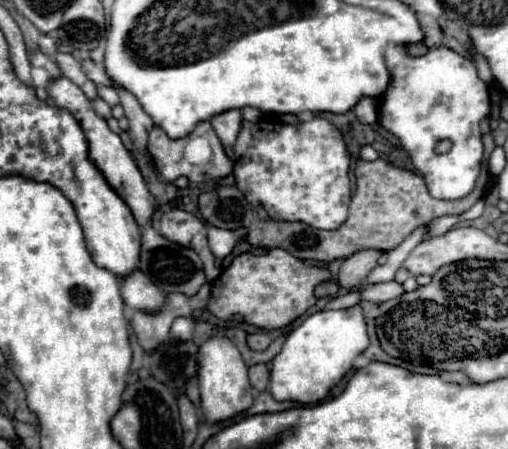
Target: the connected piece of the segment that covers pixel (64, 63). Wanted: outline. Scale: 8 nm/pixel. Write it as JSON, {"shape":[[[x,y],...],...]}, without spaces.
{"shape":[[[56,52],[56,54],[54,54],[54,60],[56,60],[56,64],[58,64],[62,76],[66,76],[66,78],[72,80],[74,84],[78,84],[90,100],[96,98],[96,84],[94,84],[94,82],[80,70],[80,62],[74,60],[72,54]]]}

